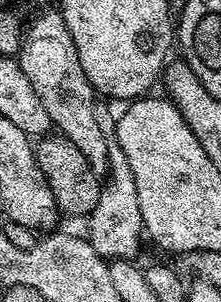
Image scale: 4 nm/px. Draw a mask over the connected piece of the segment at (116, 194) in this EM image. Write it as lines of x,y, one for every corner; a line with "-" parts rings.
115,112
109,116
109,122
105,126
98,123
98,127
103,131
103,140
108,148
108,171
106,173
99,200
96,201
95,208
87,216
89,231
87,237
90,244
95,248
101,258
106,260
127,259
133,260
143,242
144,226
142,224
142,213
139,212
138,193
135,191
135,180
131,173
131,166
127,163
127,156
118,144
117,136
117,116

